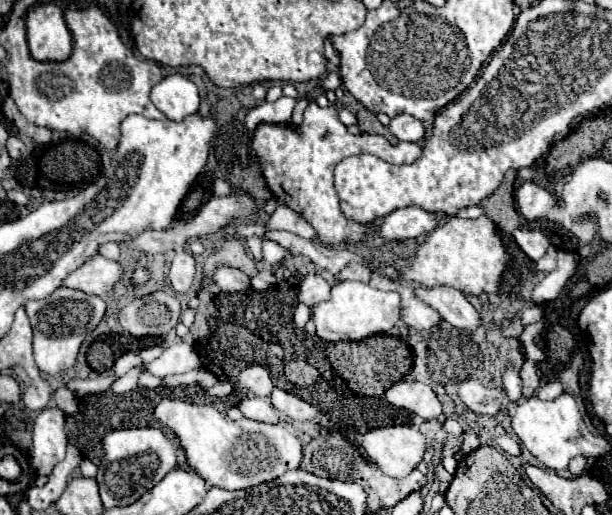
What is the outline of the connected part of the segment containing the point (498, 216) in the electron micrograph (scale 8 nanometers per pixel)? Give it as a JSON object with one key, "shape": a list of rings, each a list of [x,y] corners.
{"shape":[[[509,169],[505,173],[505,181],[501,183],[501,187],[483,201],[483,209],[487,213],[489,219],[493,219],[493,223],[505,231],[505,233],[513,233],[517,227],[521,227],[521,217],[515,211],[515,203],[513,203],[513,183],[515,183],[515,169]]]}

